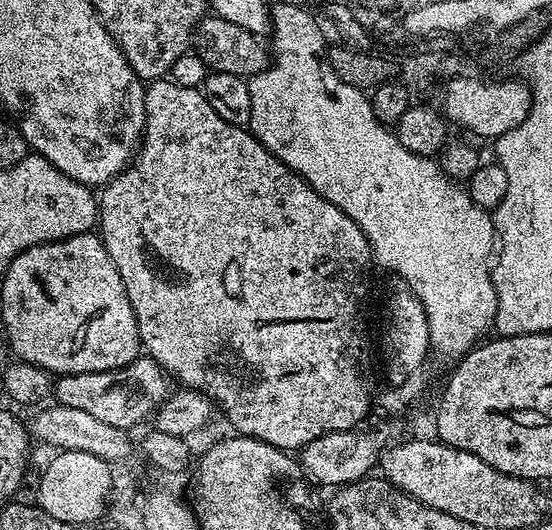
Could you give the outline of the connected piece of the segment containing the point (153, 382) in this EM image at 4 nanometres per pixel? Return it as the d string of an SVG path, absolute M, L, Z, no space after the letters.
M140 356L118 371L75 372L55 381L55 401L64 407L83 410L109 426L122 430L148 419L156 412L171 393L167 373L153 359Z

